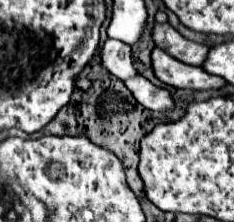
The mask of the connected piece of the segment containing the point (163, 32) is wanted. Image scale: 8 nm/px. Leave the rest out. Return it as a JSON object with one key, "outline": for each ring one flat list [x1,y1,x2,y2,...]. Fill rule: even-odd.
{"outline":[[156,24,154,26,154,42,158,48,174,56,176,60,192,66,202,66,208,56,208,46,196,44,180,36,170,24]]}

